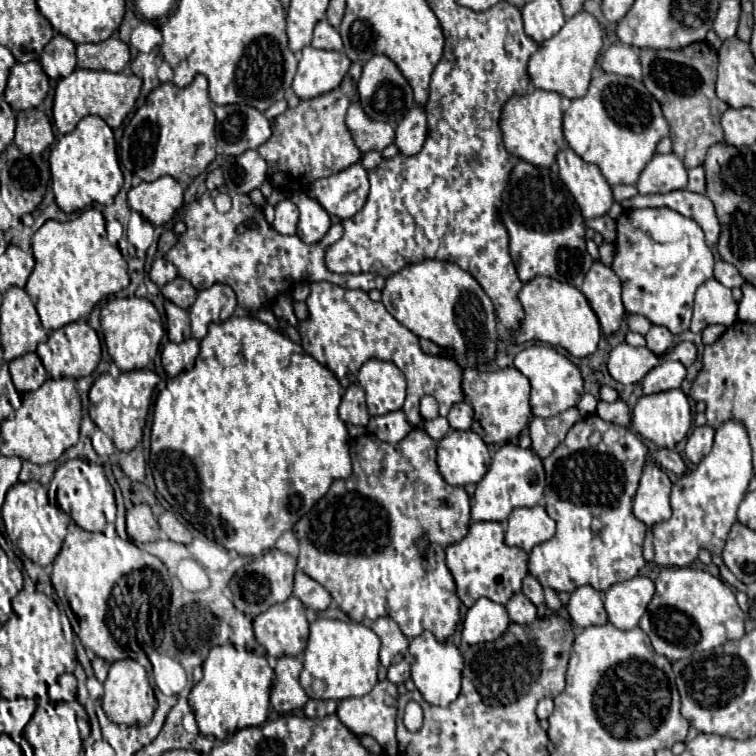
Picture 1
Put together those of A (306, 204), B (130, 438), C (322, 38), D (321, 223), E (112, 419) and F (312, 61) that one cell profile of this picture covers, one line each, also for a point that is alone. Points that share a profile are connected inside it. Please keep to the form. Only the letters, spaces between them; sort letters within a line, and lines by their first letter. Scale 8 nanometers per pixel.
A D
B E
C
F

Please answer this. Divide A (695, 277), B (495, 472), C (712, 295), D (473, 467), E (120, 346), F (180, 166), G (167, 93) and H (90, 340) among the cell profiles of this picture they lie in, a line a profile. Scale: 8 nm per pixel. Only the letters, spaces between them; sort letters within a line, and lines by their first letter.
A
B
C
D
E
F G
H

